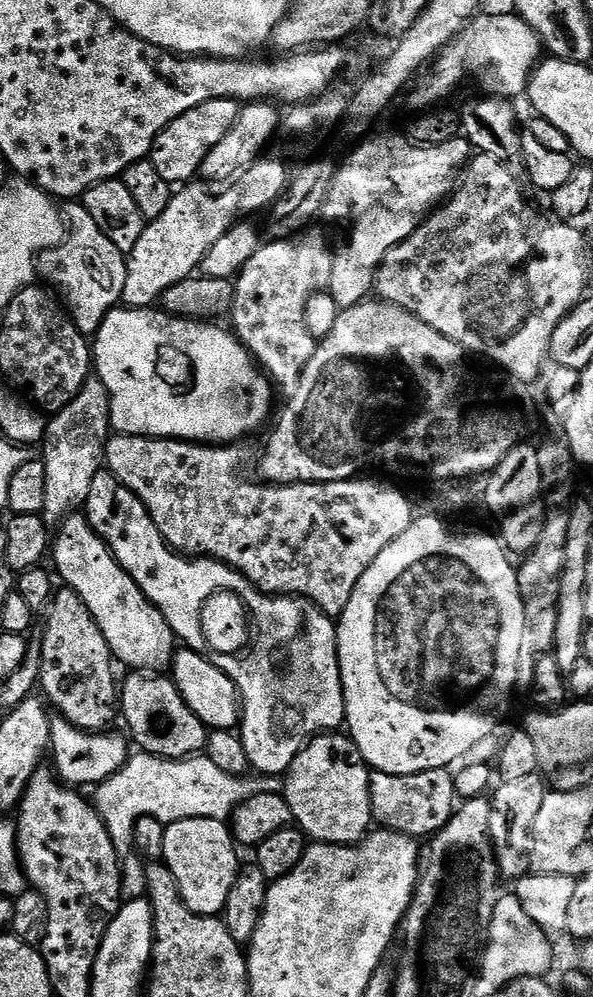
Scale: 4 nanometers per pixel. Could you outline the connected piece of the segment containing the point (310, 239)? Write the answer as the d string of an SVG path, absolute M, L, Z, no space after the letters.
M305 230L286 240L261 243L254 258L246 262L246 266L234 280L234 302L230 313L231 331L269 381L276 386L281 384L285 390L295 388L318 343L314 338L310 338L310 333L306 330L306 302L310 302L310 298L316 292L325 291L332 277L333 245L327 235L312 231Z

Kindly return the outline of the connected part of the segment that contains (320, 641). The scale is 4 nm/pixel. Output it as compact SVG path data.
M107 470L97 474L90 486L86 515L88 525L108 545L113 558L138 582L148 601L166 618L177 641L205 656L236 683L242 709L238 735L253 769L268 776L283 777L312 737L335 733L339 729L336 727L345 723L344 687L340 682L340 660L336 657L337 625L333 617L310 606L307 600L260 592L243 574L220 560L189 558L173 552L153 526L140 499Z

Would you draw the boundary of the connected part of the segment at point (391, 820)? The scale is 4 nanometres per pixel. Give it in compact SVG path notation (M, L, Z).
M435 768L418 774L386 774L373 771L368 781L372 818L381 829L413 838L431 838L448 825L458 804L456 782L448 768Z

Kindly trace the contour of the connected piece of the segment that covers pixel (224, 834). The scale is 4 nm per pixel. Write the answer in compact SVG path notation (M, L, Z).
M186 818L176 820L167 825L164 830L164 859L163 863L174 874L174 882L180 891L180 897L185 906L195 916L220 916L226 906L226 898L230 898L230 886L234 886L238 869L242 861L236 857L238 845L232 839L229 825L222 820L210 818Z

